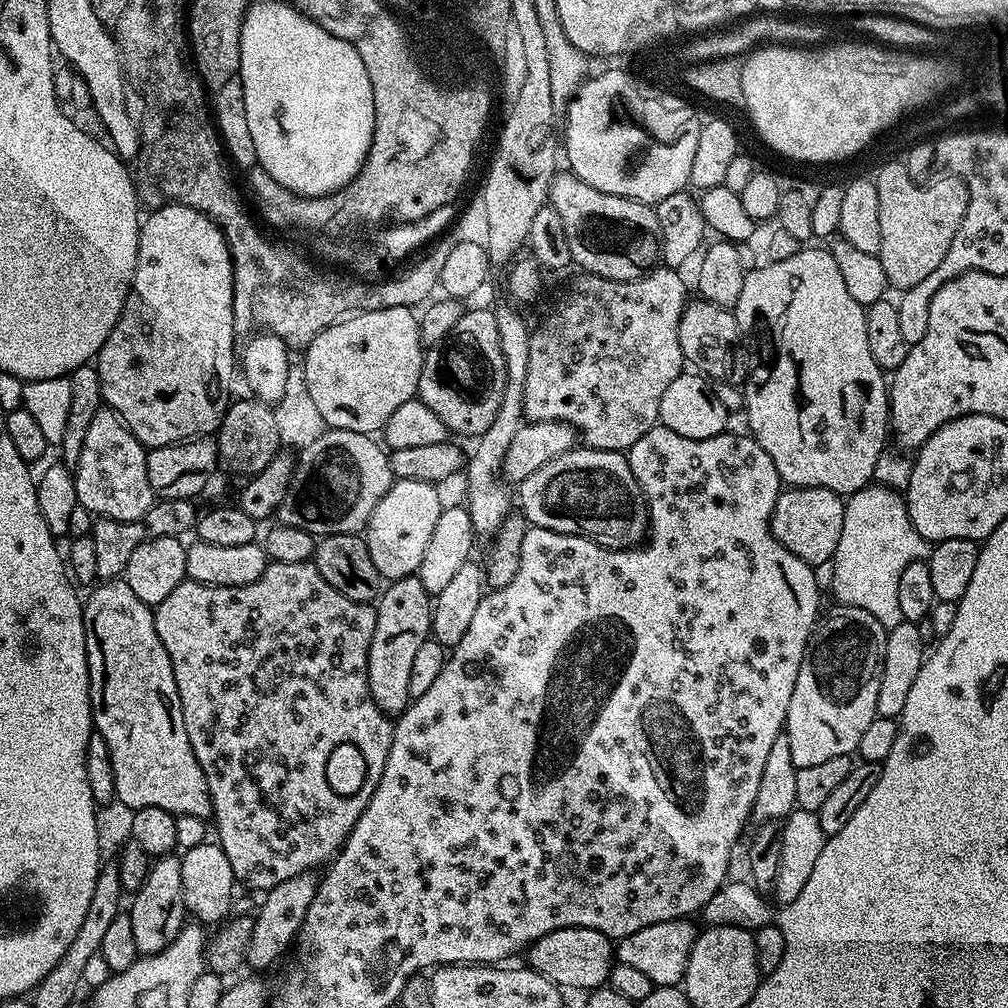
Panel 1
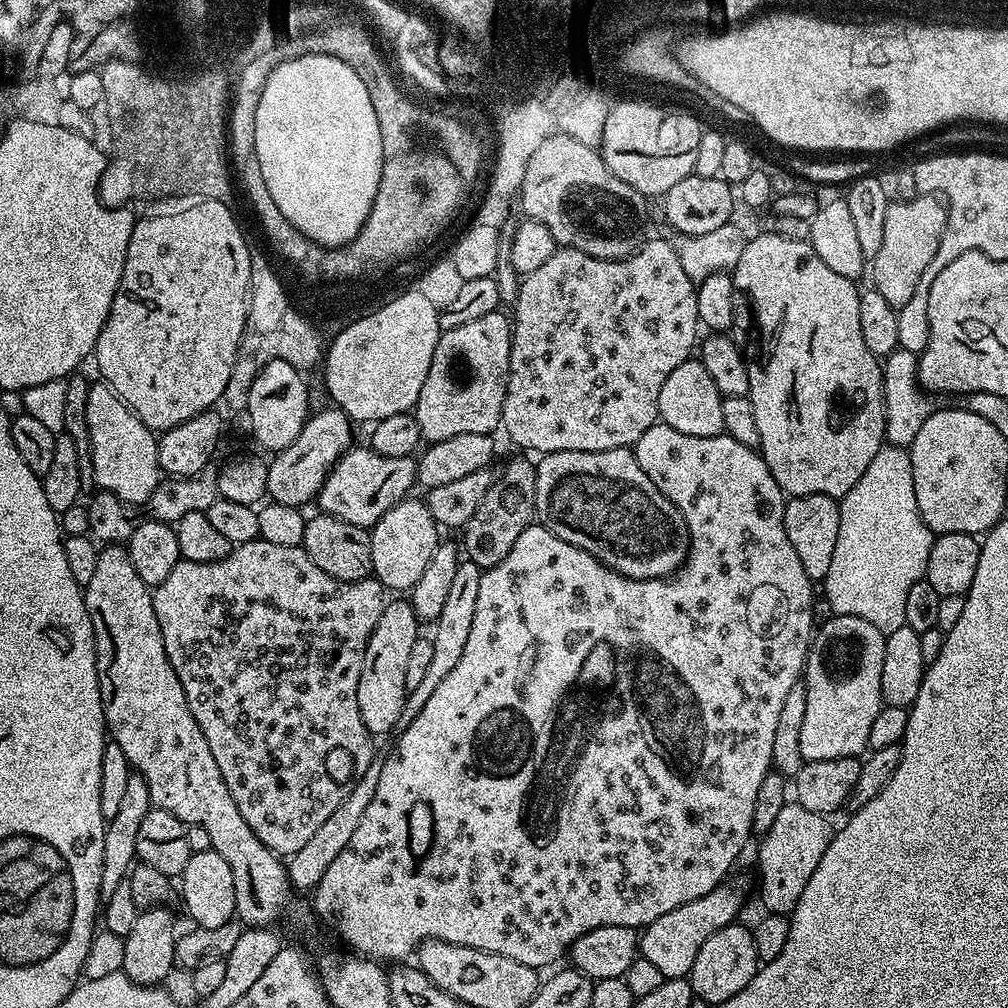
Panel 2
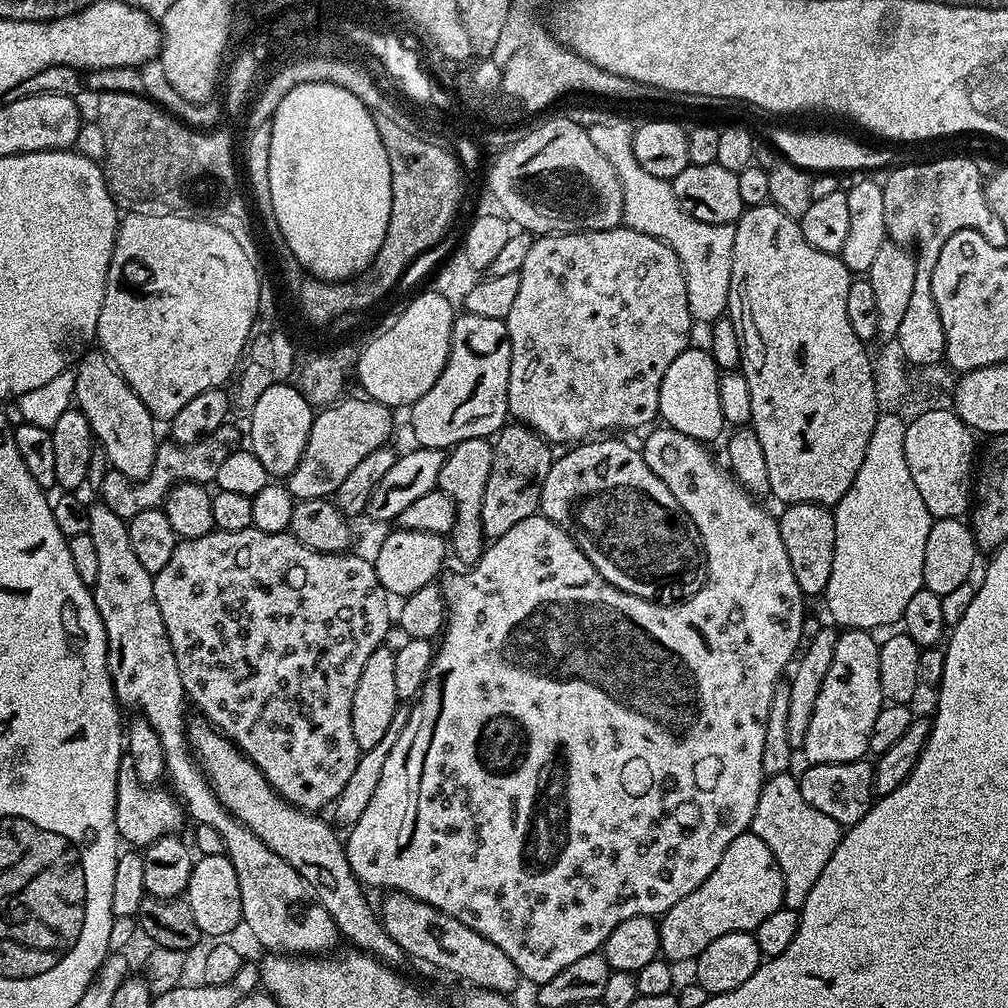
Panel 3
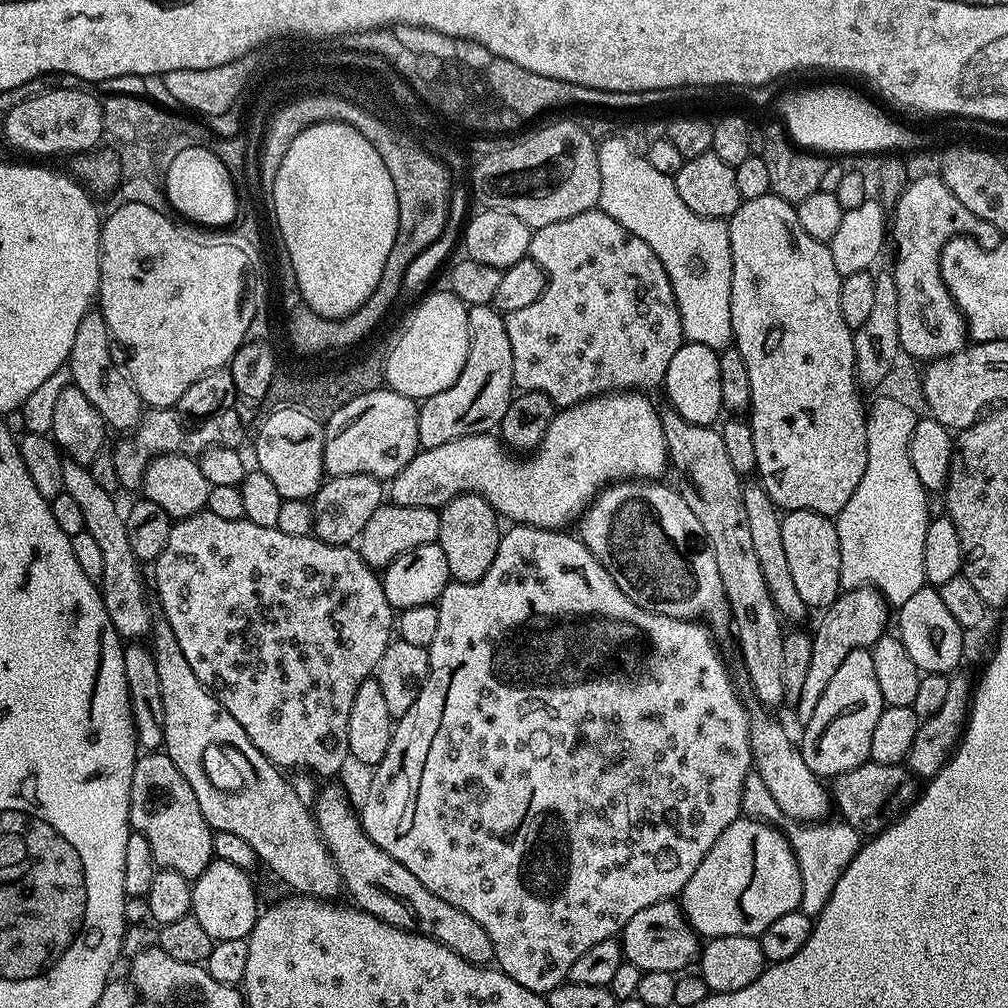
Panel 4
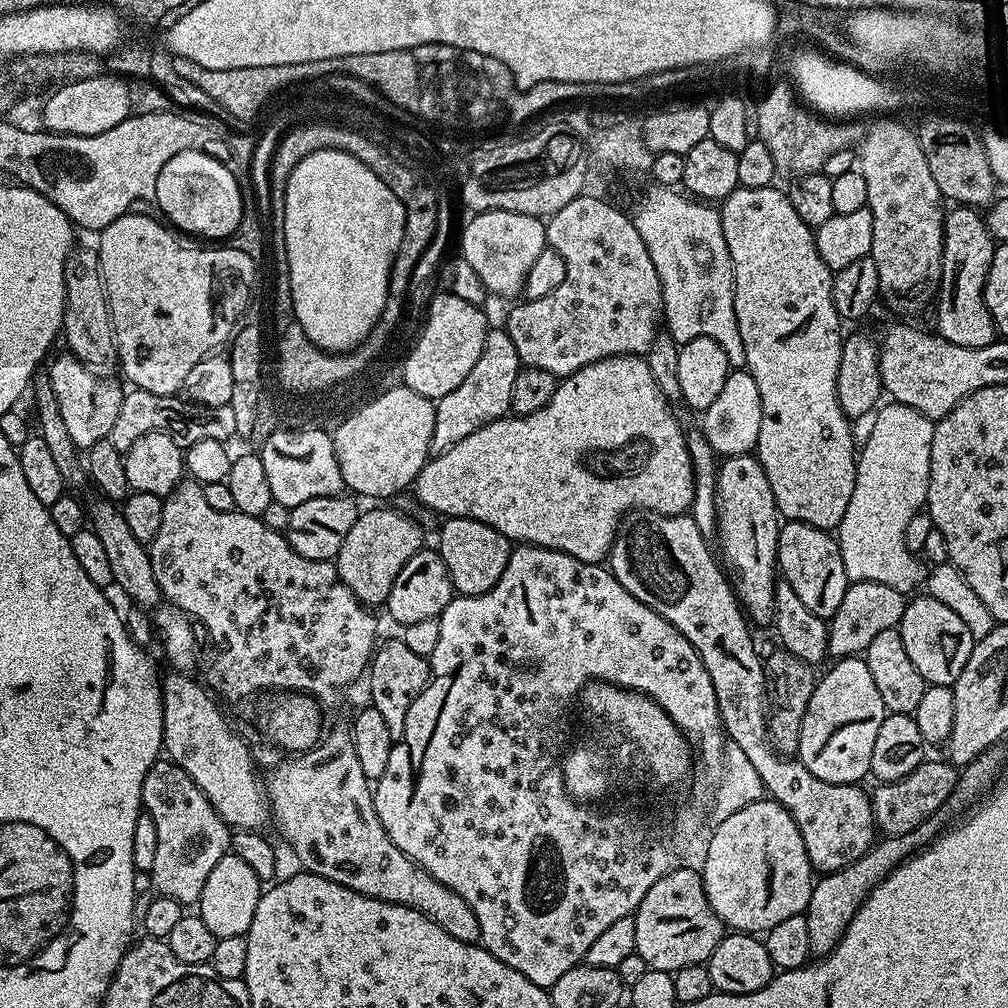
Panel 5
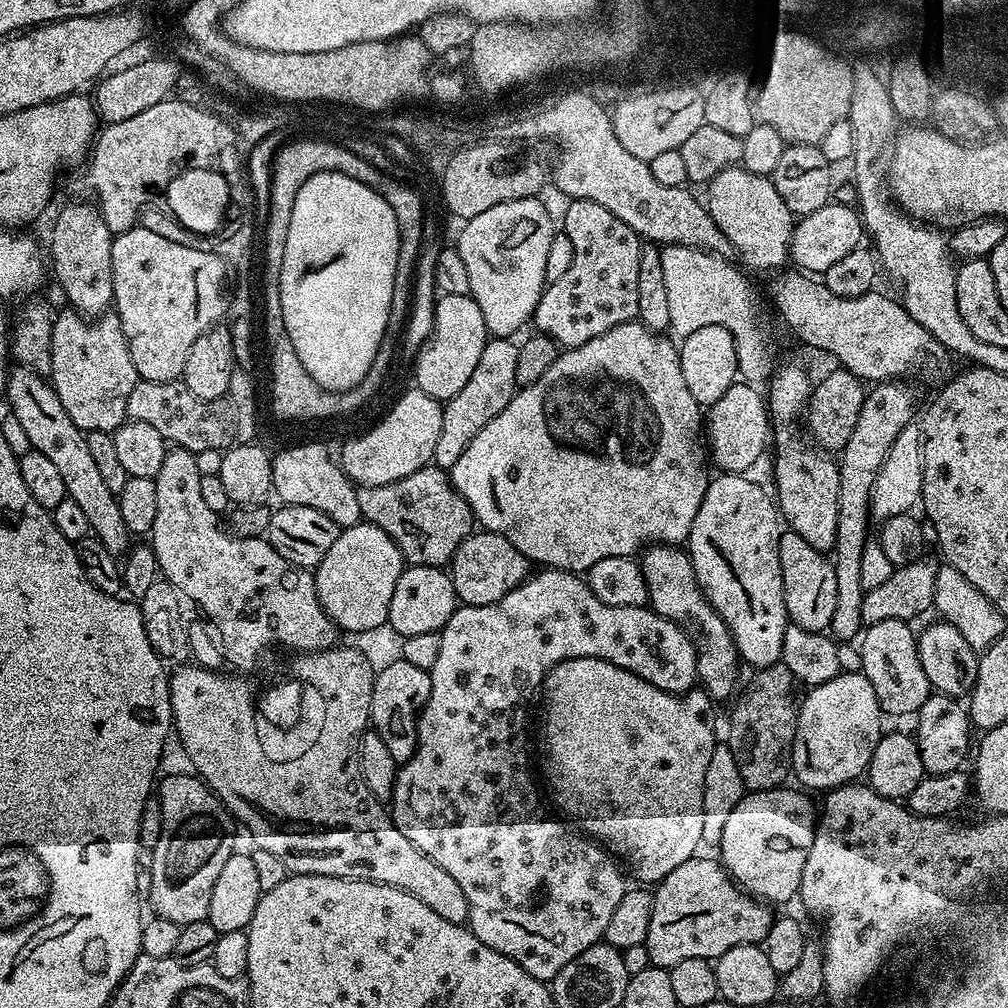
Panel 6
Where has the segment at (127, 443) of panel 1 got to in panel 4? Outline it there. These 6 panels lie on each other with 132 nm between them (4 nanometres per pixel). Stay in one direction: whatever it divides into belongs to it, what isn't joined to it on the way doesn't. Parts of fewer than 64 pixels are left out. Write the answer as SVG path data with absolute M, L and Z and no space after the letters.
M89 310L78 322L78 334L74 334L74 346L70 346L67 369L71 383L86 398L90 398L90 406L102 414L105 425L116 434L127 434L135 428L142 415L142 401L136 393L136 387L128 378L123 367L116 368L112 361L113 341L108 334L108 327L98 310Z

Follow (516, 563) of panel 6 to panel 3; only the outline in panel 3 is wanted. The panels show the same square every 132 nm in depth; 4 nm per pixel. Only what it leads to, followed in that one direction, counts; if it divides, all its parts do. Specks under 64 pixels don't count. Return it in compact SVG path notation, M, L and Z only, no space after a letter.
M488 438L456 444L445 455L444 465L438 474L439 491L445 492L456 507L456 520L452 523L450 533L450 548L468 566L479 560L486 547L486 537L482 530L482 494L486 494L486 478L490 478L492 445L493 441Z

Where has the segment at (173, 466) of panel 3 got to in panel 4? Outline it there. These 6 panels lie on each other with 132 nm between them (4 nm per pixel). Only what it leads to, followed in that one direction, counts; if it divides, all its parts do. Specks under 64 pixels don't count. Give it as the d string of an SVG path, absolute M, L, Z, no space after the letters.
M235 407L223 408L216 413L214 419L204 418L199 422L189 422L184 413L176 408L148 408L141 415L135 428L123 438L117 439L120 441L117 442L116 448L111 449L114 458L114 474L118 474L121 489L139 489L144 482L146 466L150 466L155 456L163 456L165 452L169 452L196 458L207 448L214 448L217 445L221 448L239 449L240 443L244 440L244 432L246 432L246 426Z

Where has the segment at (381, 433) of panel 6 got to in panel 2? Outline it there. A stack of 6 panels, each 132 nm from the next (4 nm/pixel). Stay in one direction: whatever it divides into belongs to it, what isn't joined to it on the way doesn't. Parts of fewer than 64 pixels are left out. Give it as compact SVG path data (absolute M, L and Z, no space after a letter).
M327 406L321 412L313 411L302 426L302 434L286 446L286 450L275 453L268 466L268 496L282 506L294 506L303 509L319 497L322 486L334 464L353 447L353 421L335 406Z

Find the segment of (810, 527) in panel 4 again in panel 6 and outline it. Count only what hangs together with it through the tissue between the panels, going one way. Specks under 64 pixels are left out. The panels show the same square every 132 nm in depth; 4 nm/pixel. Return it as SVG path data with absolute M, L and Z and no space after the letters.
M791 530L781 531L778 558L782 566L782 586L789 621L802 626L802 630L811 632L831 629L834 606L838 603L835 563L825 553L814 550L814 546L806 542L806 538Z

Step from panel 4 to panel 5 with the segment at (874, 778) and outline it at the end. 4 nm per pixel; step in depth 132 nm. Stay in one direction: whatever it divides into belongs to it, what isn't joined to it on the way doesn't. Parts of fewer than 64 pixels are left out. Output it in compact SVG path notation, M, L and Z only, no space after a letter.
M926 758L906 778L901 780L886 780L877 783L876 789L871 789L872 818L877 829L884 836L901 836L926 822L939 808L947 804L950 794L956 788L958 775L957 765L947 759L932 760Z

